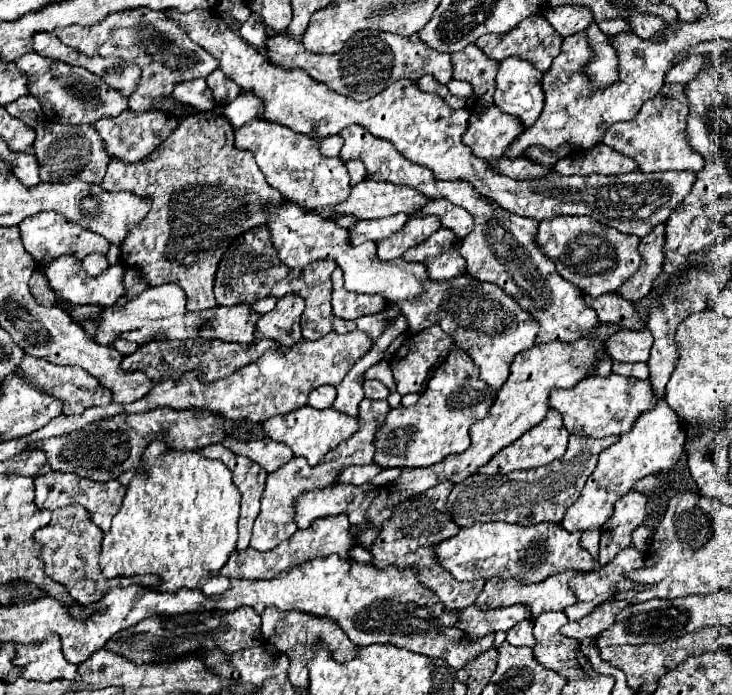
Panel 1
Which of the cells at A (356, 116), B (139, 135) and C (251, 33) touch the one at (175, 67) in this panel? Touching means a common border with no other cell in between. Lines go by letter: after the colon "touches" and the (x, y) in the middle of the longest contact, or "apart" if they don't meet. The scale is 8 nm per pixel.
A: touches (192, 39)
B: touches (138, 111)
C: apart

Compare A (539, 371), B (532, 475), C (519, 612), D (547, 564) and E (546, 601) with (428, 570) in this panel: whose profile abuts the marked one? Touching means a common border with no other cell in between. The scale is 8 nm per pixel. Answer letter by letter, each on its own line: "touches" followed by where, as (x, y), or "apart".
A: touches (414, 495)
B: touches (449, 510)
C: touches (467, 606)
D: touches (448, 569)
E: touches (481, 592)

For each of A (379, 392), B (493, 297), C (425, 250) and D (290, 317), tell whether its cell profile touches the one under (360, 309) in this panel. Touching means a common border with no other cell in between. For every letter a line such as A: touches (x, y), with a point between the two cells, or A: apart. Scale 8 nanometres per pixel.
A: apart
B: touches (359, 292)
C: apart
D: apart

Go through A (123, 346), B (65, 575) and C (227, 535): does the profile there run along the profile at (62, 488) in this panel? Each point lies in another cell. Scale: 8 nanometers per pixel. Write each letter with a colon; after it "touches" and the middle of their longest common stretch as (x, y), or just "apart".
A: apart
B: touches (87, 511)
C: touches (118, 510)

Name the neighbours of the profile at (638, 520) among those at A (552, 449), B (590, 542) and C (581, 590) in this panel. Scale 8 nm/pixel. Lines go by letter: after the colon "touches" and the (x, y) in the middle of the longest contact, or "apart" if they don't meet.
A: apart
B: touches (598, 545)
C: touches (615, 556)

